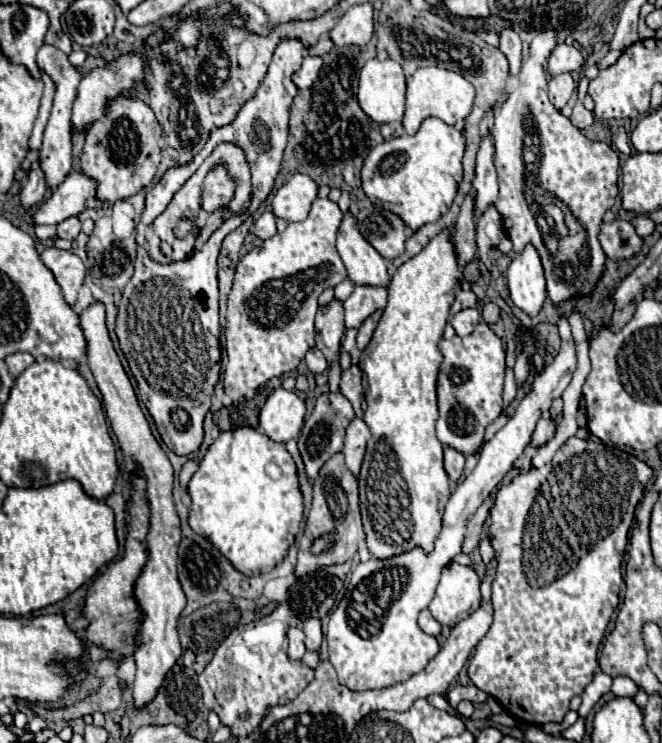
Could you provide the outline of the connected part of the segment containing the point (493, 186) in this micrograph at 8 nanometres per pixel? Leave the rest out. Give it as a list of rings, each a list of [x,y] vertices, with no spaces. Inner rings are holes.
[[[483,136],[481,148],[477,152],[477,166],[475,166],[475,218],[479,218],[489,206],[497,202],[497,174],[493,166],[493,140]]]

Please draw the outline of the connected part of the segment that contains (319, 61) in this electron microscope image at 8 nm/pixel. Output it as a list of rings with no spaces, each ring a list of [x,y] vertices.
[[[307,54],[307,56],[303,58],[301,68],[293,74],[293,82],[297,84],[297,88],[299,88],[299,90],[305,90],[307,86],[311,86],[311,84],[315,82],[321,66],[323,66],[323,58]]]

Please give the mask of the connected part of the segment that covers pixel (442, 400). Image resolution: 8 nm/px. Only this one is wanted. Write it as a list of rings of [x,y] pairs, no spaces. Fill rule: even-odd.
[[[485,324],[461,338],[441,340],[439,350],[443,354],[443,364],[439,372],[439,420],[437,438],[443,446],[451,446],[461,454],[477,454],[485,444],[485,428],[497,420],[501,414],[501,394],[505,380],[505,348],[495,332]]]

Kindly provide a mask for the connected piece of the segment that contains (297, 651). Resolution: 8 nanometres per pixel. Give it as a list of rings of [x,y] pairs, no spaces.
[[[289,628],[287,638],[289,638],[289,658],[301,660],[303,654],[305,654],[305,634],[303,634],[303,630]]]

